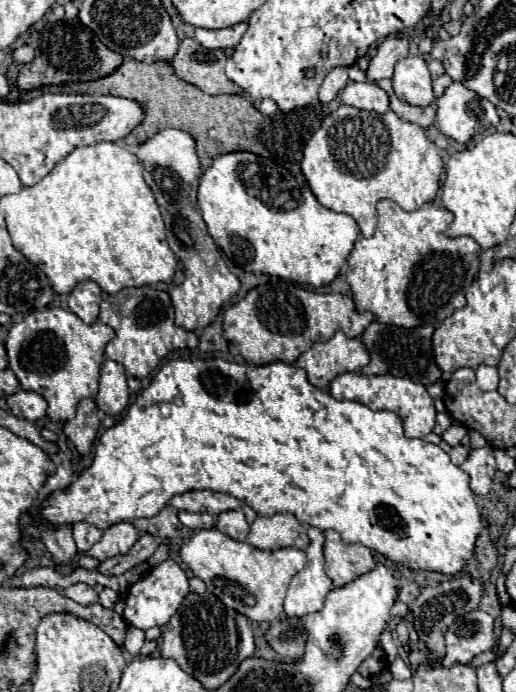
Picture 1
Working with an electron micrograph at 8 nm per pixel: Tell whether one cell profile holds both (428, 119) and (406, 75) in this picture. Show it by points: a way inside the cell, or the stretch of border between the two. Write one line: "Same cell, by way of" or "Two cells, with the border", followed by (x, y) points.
Two cells, with the border (392, 92), (399, 99), (401, 99), (403, 103), (412, 106), (428, 107), (429, 105), (435, 104)

